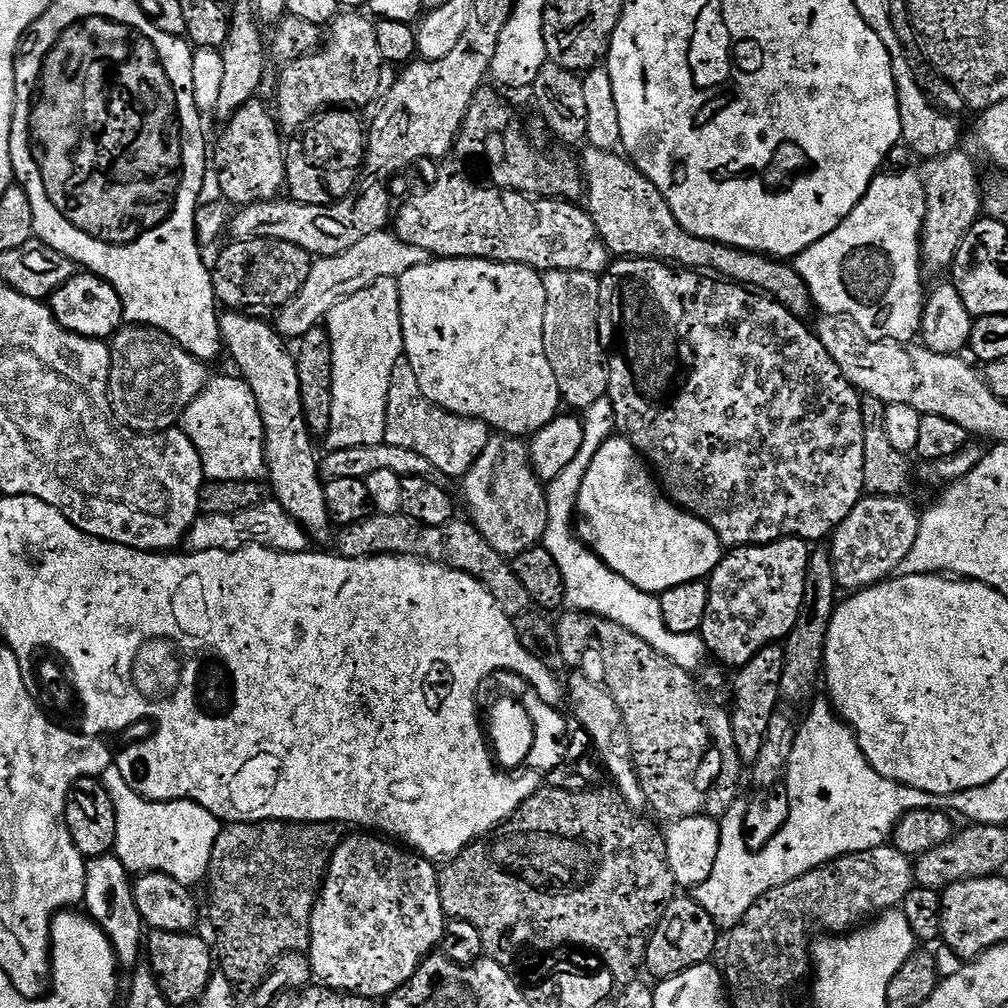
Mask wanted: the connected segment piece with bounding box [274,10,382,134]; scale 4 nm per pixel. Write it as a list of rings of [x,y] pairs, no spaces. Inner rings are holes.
[[[356,10],[341,11],[327,25],[326,39],[319,50],[279,69],[274,115],[285,133],[299,132],[309,120],[325,110],[344,108],[347,104],[368,104],[376,95],[381,95],[382,59],[375,37],[376,25],[367,15],[360,15],[364,14]]]

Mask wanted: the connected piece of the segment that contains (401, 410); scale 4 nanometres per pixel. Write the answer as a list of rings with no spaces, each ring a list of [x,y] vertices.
[[[406,358],[400,359],[390,374],[390,394],[386,402],[386,434],[384,443],[390,446],[402,446],[402,450],[414,450],[414,454],[422,454],[430,466],[442,473],[446,478],[463,478],[478,462],[478,454],[486,450],[486,442],[490,429],[483,420],[475,420],[472,416],[459,416],[438,407],[426,394],[422,394],[422,386],[418,386],[418,377],[414,375],[414,366]]]

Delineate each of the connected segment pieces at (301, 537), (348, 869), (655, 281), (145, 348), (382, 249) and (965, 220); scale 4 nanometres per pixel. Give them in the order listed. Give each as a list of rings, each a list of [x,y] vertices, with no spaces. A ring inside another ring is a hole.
[[[269,498],[253,508],[242,510],[236,516],[201,515],[192,523],[192,529],[186,537],[186,548],[189,553],[210,550],[235,552],[237,548],[249,546],[273,548],[276,552],[306,552],[310,548],[310,537],[304,527],[294,518],[290,518],[290,514],[286,514],[286,510],[282,510],[282,506],[274,498]]]
[[[360,834],[364,836],[345,835],[334,850],[332,861],[328,863],[328,873],[324,876],[324,885],[320,887],[320,897],[310,918],[310,942],[306,946],[308,961],[312,963],[312,975],[325,988],[333,988],[335,992],[346,992],[354,996],[388,998],[398,991],[404,983],[418,970],[418,966],[428,956],[433,955],[441,947],[444,938],[446,917],[442,910],[440,897],[440,877],[438,868],[433,861],[421,856],[419,852],[409,850],[388,838],[381,838],[376,834]]]
[[[616,258],[609,263],[607,272],[599,277],[599,281],[600,341],[603,342],[606,353],[606,363],[608,365],[607,399],[612,401],[614,424],[618,429],[619,435],[628,439],[629,442],[636,447],[637,452],[639,452],[645,461],[654,469],[655,475],[658,477],[659,483],[662,485],[663,491],[666,493],[668,499],[671,500],[672,503],[680,505],[684,511],[691,512],[693,516],[697,516],[702,522],[706,522],[706,526],[710,526],[710,530],[714,530],[714,534],[718,534],[721,545],[728,550],[758,544],[773,544],[775,540],[783,540],[785,538],[799,538],[805,542],[813,542],[812,540],[820,540],[823,536],[824,539],[831,537],[836,527],[848,517],[850,510],[854,510],[856,503],[865,495],[864,423],[862,422],[862,410],[860,409],[862,396],[861,393],[856,391],[856,387],[844,377],[842,370],[838,370],[838,362],[834,362],[834,358],[830,358],[830,354],[826,354],[826,346],[822,346],[822,342],[816,337],[815,331],[813,331],[809,325],[807,328],[807,326],[804,325],[807,323],[805,323],[801,317],[795,316],[789,308],[782,306],[767,294],[753,292],[750,288],[743,288],[740,284],[733,284],[729,281],[721,280],[712,274],[701,274],[665,264],[663,260],[629,260],[627,258]]]
[[[133,324],[131,326],[124,326],[117,331],[116,335],[111,337],[110,347],[112,350],[112,365],[109,368],[107,400],[112,403],[112,412],[116,415],[116,419],[124,425],[125,428],[131,430],[136,434],[151,434],[154,432],[164,432],[168,428],[175,428],[181,423],[184,411],[190,406],[190,402],[194,402],[196,395],[208,384],[210,373],[208,373],[209,365],[207,363],[196,360],[189,354],[181,344],[174,338],[170,338],[167,332],[158,330],[157,328],[150,328],[142,324]]]
[[[383,230],[369,234],[362,242],[355,243],[345,253],[334,257],[319,257],[310,270],[310,278],[302,286],[302,290],[290,302],[283,304],[275,313],[274,327],[281,336],[295,342],[306,330],[319,328],[327,321],[330,310],[338,306],[350,294],[358,294],[358,290],[366,290],[378,278],[398,278],[406,274],[406,270],[414,270],[414,266],[422,266],[430,259],[429,250],[418,250],[418,246],[410,246],[410,242],[402,242],[395,231]]]
[[[964,150],[951,152],[949,156],[943,156],[938,160],[927,161],[925,172],[922,172],[924,189],[926,190],[926,200],[930,207],[924,219],[924,235],[922,237],[922,268],[925,273],[944,272],[951,269],[958,248],[966,238],[966,234],[976,221],[982,216],[982,176],[976,173],[976,164],[964,153]],[[936,184],[940,184],[940,209],[936,209]]]

